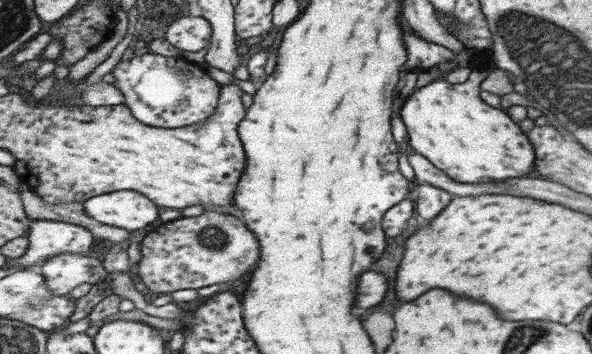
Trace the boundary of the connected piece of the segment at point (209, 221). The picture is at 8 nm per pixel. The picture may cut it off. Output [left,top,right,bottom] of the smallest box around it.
[137,209,261,295]

